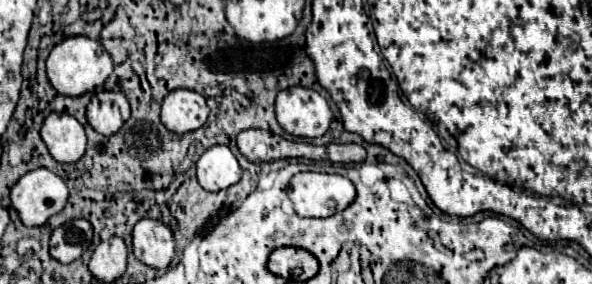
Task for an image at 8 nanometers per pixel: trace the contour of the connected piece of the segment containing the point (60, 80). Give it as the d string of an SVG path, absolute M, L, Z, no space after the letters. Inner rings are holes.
M68 37L56 43L46 59L46 73L52 87L60 95L68 95L68 97L78 97L88 91L94 91L96 87L104 85L104 81L112 71L114 67L108 51L102 47L100 41L94 41L88 37Z

